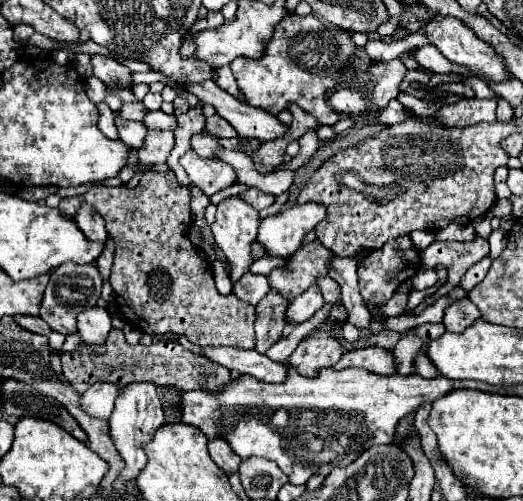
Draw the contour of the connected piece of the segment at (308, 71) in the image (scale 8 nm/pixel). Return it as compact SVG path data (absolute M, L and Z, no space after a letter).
M287 16L275 26L273 38L267 42L261 58L235 58L231 62L239 92L249 106L263 108L271 114L285 110L291 102L315 116L321 124L333 126L339 116L327 102L327 92L337 86L353 86L355 70L351 64L355 44L345 30L333 28L315 16Z

